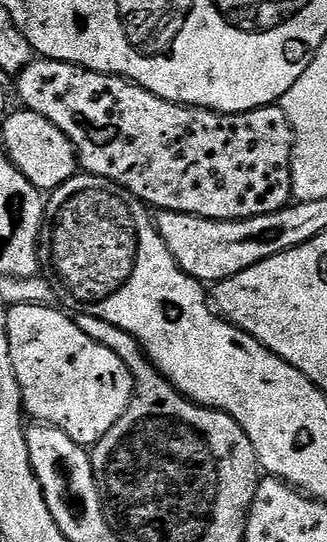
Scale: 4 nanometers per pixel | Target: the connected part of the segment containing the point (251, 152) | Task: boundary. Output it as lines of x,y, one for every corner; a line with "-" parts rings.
46,58
32,59
31,65
19,73
17,88
18,84
19,96
23,99
22,107
28,112
36,112
49,118
49,122
53,122
53,126
57,126
57,130
61,130
67,135
69,142
73,142
75,153
79,156
79,163
84,173
109,178
113,182
117,182
122,188
129,190
129,194
133,194
152,209
165,212
177,210
181,214
193,214
210,220
248,220
265,214
273,214
292,203
291,155
295,145
295,131
293,126
289,126
289,118
285,118
285,110
279,104
267,104
264,108
249,110
241,114
211,112
208,108
194,108
188,104
174,104
165,98
157,98
157,94
153,94
141,87
140,84
125,80
121,76
110,76
104,72
94,72
88,68
82,68
76,64
66,64
60,60

